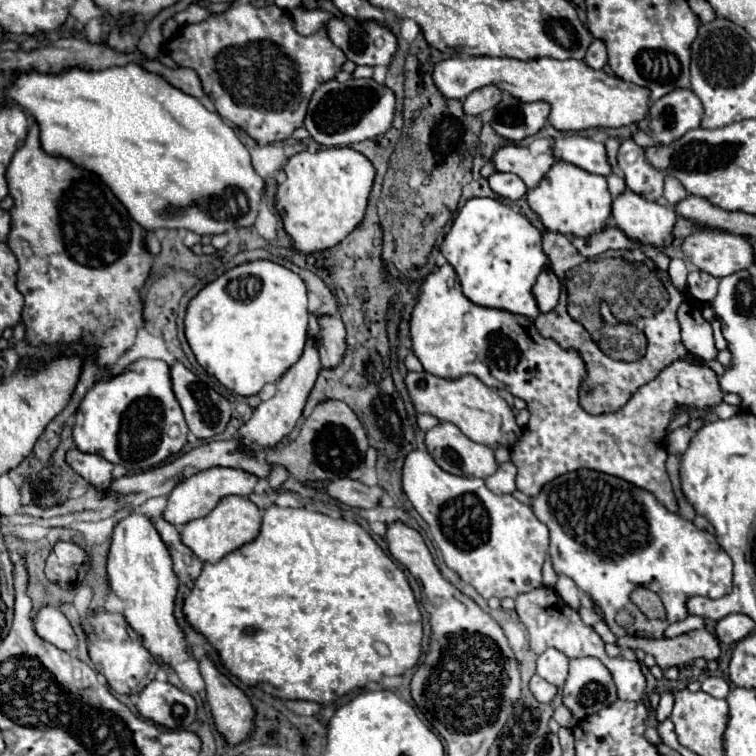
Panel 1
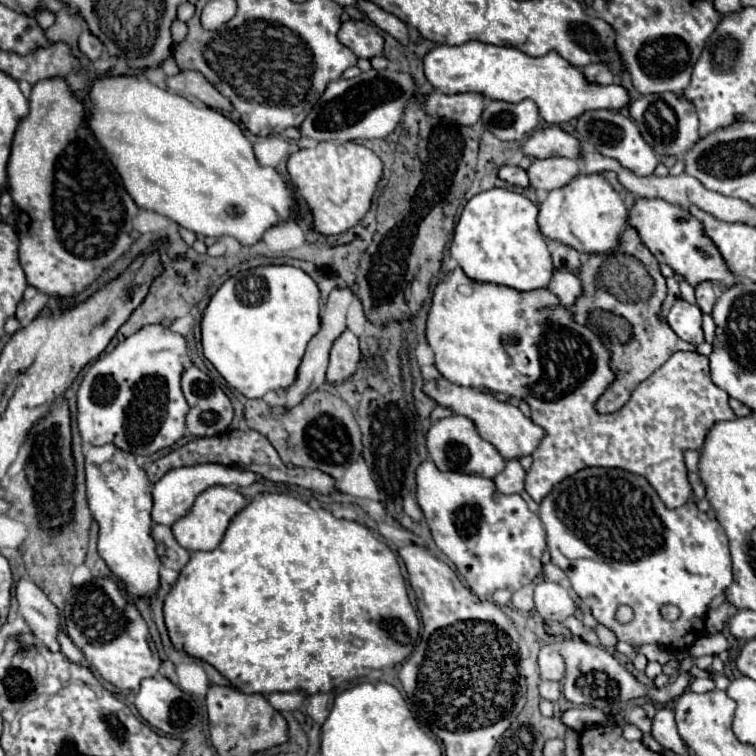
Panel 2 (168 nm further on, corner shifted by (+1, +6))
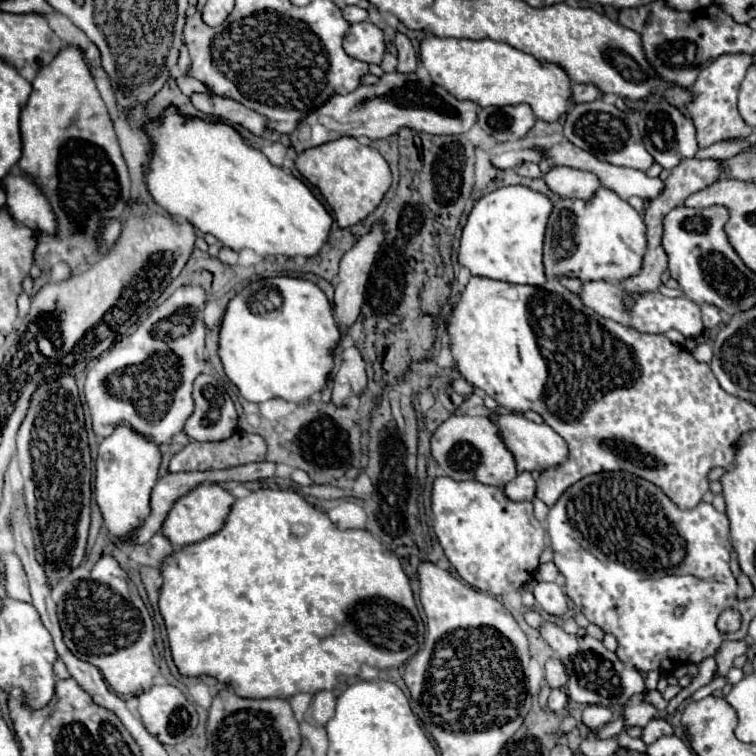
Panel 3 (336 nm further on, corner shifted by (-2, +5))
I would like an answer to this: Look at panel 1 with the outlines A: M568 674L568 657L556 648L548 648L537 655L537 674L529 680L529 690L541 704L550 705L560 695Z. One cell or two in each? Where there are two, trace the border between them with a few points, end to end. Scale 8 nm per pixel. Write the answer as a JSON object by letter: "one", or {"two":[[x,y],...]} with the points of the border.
{"A":{"two":[[536,674],[548,681],[560,689]]}}

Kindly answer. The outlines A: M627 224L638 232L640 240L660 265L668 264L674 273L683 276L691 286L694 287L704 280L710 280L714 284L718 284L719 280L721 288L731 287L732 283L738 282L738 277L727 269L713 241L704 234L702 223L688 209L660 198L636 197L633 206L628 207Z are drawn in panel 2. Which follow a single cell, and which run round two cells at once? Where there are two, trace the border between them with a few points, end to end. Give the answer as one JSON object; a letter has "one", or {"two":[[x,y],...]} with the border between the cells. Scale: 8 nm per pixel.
{"A":"one"}

